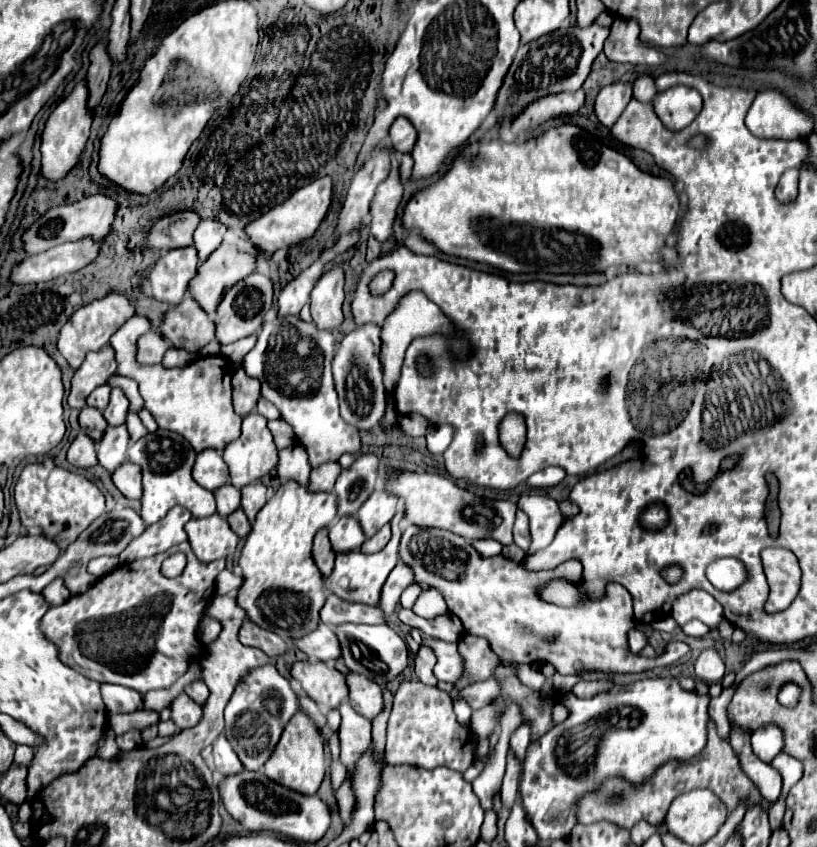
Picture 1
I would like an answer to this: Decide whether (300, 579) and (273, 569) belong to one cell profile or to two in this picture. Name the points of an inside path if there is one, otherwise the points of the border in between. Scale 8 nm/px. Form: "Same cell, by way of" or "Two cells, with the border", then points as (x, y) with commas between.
Same cell, by way of (296, 581)

